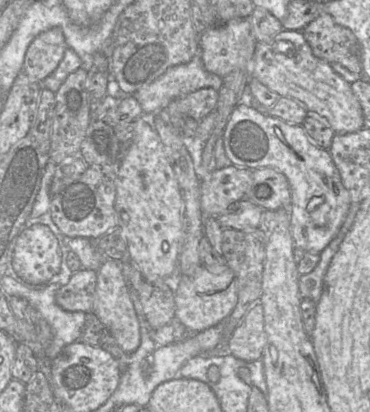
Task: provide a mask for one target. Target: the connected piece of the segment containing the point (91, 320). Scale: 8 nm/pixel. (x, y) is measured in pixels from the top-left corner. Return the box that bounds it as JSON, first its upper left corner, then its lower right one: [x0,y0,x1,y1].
[78,312,131,374]

